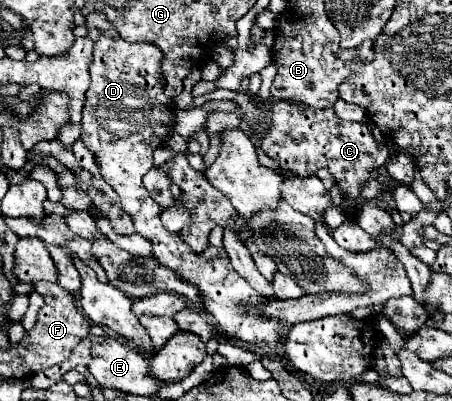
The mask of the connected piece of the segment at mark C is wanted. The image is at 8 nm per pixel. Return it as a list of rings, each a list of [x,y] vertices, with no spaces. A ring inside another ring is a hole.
[[[284,100],[277,101],[272,106],[270,130],[262,138],[260,148],[272,160],[276,160],[282,168],[292,170],[300,177],[312,176],[320,168],[328,168],[338,180],[340,188],[344,190],[344,196],[348,200],[358,198],[360,186],[368,180],[368,174],[386,163],[387,146],[374,142],[372,130],[366,122],[346,122],[334,114],[334,108],[316,110],[316,108],[303,105]],[[291,105],[295,105],[296,108]],[[291,110],[296,110],[294,118],[292,118]]]

